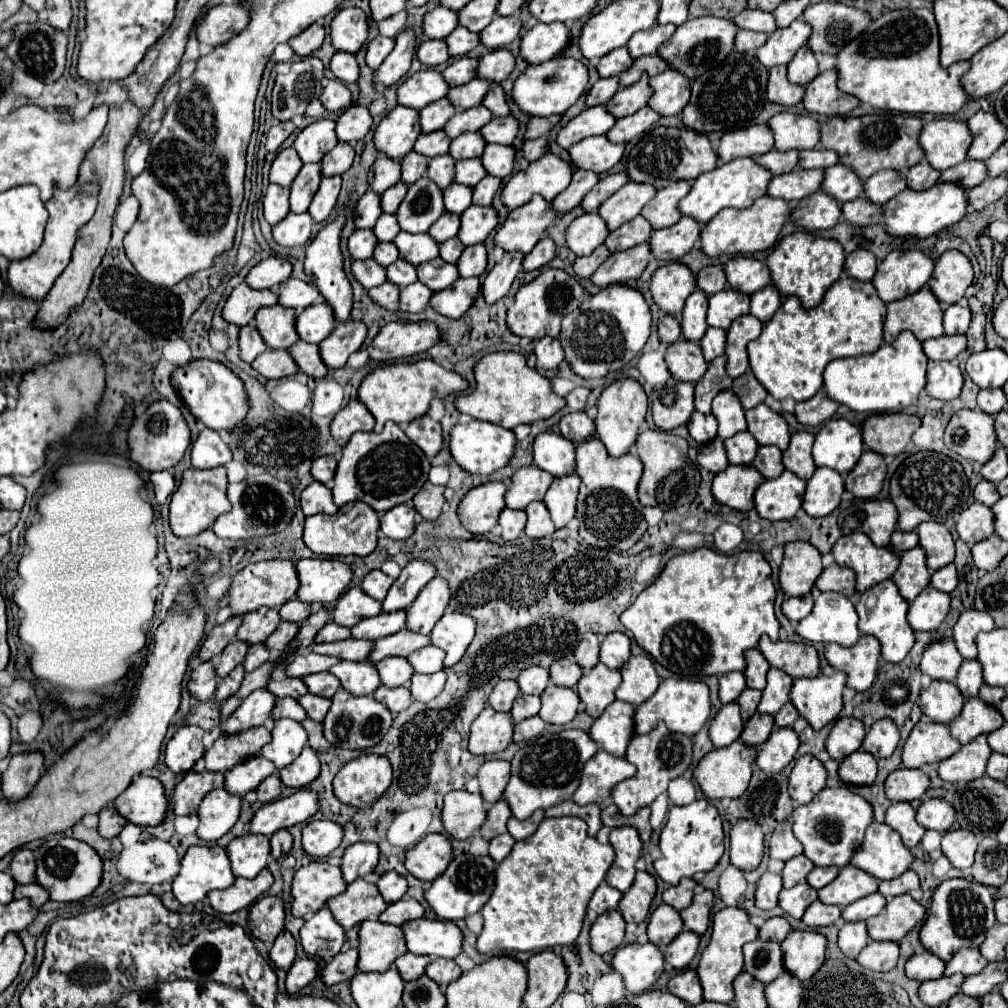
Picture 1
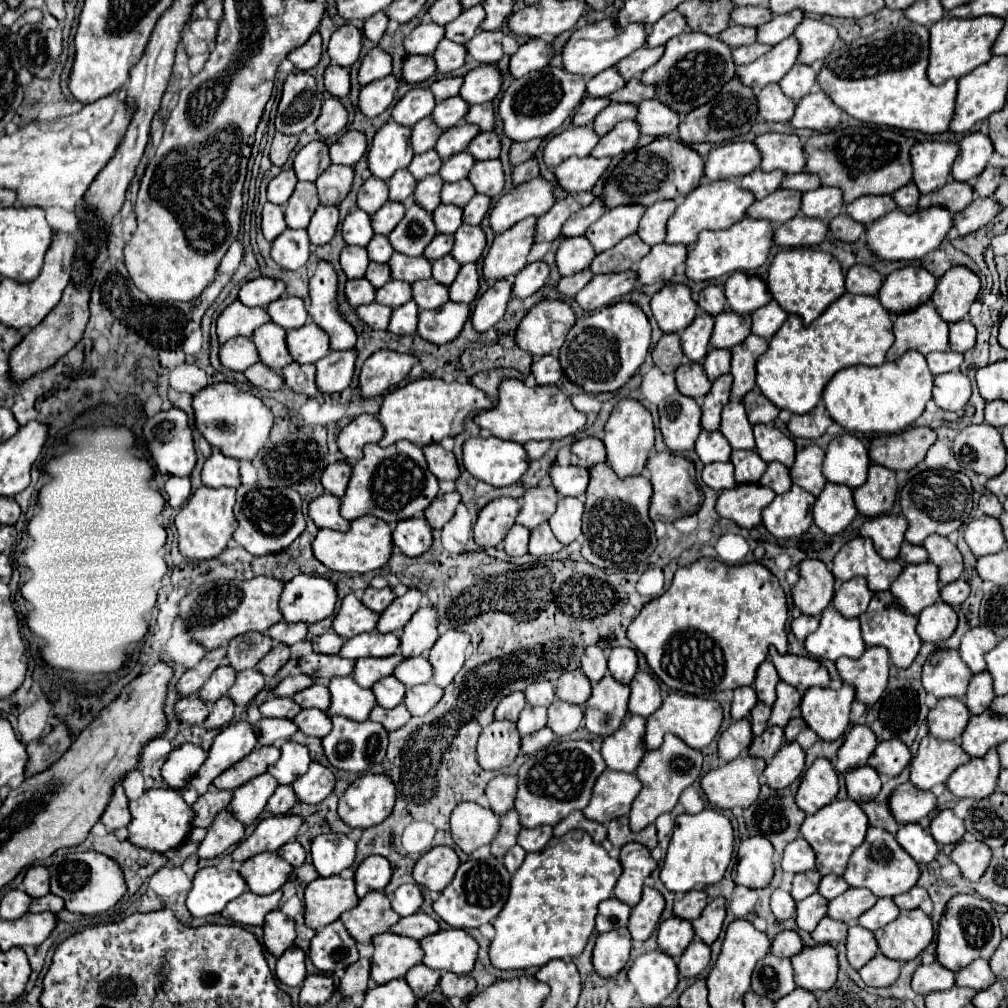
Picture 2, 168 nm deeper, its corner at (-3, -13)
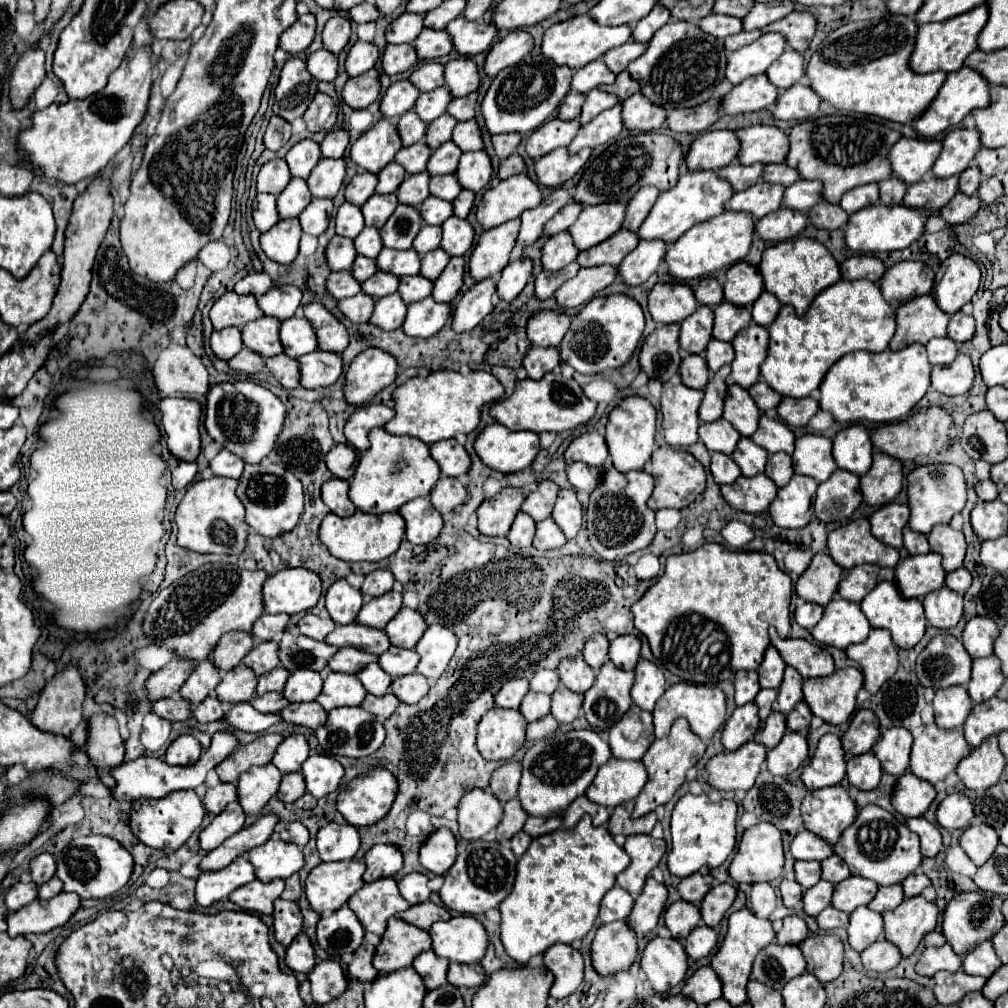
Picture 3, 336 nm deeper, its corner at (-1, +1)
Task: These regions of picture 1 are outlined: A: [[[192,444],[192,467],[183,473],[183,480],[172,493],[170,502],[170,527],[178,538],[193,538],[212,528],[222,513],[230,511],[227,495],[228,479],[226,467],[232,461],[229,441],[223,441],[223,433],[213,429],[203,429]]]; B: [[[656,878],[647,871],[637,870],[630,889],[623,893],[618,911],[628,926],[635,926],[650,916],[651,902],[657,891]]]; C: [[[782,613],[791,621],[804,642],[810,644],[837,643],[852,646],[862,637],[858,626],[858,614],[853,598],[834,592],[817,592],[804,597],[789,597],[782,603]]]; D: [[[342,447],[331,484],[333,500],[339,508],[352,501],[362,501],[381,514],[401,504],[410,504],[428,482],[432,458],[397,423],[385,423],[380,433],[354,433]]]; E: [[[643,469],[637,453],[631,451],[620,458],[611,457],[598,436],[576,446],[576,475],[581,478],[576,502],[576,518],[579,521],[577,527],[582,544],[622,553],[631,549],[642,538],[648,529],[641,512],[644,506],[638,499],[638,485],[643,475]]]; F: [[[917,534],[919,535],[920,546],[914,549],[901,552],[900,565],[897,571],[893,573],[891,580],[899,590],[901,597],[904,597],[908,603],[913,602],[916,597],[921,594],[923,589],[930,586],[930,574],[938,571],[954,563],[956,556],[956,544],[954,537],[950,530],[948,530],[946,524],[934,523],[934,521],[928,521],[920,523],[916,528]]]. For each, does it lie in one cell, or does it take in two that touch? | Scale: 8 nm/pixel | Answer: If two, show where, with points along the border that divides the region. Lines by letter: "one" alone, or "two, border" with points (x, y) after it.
A: two, border (224, 466), (214, 466), (205, 469), (192, 467)
B: one
C: two, border (815, 595), (812, 608), (795, 626)
D: one
E: one
F: two, border (920, 545), (925, 552), (926, 566), (931, 572)

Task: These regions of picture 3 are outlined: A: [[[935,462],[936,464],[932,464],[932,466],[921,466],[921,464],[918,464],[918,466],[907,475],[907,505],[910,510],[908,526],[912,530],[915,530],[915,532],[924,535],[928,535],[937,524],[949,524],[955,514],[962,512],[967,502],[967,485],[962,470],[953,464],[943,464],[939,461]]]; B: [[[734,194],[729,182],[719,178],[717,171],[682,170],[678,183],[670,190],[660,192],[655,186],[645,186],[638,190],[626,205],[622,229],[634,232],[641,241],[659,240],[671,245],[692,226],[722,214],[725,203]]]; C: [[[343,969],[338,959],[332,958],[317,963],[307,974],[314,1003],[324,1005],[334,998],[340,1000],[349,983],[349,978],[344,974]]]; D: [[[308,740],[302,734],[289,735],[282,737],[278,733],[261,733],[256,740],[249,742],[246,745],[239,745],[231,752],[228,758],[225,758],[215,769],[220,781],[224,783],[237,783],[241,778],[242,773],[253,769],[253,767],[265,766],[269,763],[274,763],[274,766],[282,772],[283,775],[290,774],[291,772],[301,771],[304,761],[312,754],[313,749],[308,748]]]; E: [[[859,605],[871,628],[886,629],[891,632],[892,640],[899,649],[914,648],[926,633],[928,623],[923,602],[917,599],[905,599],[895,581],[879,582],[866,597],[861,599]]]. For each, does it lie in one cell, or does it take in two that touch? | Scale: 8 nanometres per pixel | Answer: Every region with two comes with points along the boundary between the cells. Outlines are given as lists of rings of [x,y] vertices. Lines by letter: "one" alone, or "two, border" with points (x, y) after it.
A: one
B: two, border (660, 192), (647, 215), (634, 232)
C: one
D: two, border (284, 737), (275, 749), (271, 759), (272, 762)
E: one

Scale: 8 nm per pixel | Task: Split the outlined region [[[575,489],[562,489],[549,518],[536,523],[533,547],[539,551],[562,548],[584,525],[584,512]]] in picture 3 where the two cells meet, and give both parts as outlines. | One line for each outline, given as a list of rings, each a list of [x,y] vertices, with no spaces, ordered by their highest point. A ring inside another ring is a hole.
[[[575,489],[559,490],[551,515],[567,541],[573,540],[584,525],[584,512],[576,492]]]
[[[549,517],[536,523],[532,548],[539,551],[554,550],[555,548],[562,548],[566,543],[566,536],[553,518]]]

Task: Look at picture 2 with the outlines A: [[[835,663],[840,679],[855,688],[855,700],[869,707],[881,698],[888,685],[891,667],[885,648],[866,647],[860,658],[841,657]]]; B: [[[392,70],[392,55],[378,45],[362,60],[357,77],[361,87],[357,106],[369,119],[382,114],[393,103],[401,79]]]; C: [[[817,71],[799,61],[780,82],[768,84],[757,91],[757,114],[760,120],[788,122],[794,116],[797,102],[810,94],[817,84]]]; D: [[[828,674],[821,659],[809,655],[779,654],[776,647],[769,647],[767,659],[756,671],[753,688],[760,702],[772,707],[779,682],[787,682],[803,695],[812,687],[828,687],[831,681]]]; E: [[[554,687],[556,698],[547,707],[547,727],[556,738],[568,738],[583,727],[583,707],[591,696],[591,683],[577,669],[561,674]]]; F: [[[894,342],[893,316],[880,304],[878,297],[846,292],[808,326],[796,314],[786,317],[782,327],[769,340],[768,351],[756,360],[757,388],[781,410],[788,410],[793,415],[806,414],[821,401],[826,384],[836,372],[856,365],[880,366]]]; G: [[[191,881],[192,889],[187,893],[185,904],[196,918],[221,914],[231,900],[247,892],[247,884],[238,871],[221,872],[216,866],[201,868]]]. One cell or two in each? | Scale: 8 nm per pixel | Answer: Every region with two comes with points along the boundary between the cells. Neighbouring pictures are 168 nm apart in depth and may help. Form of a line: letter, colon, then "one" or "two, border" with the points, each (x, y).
A: one
B: two, border (391, 73), (370, 81), (361, 87)
C: two, border (777, 82), (781, 91), (796, 103)
D: two, border (767, 658), (775, 668), (780, 681)
E: two, border (556, 698), (569, 702), (582, 707)
F: one
G: one

